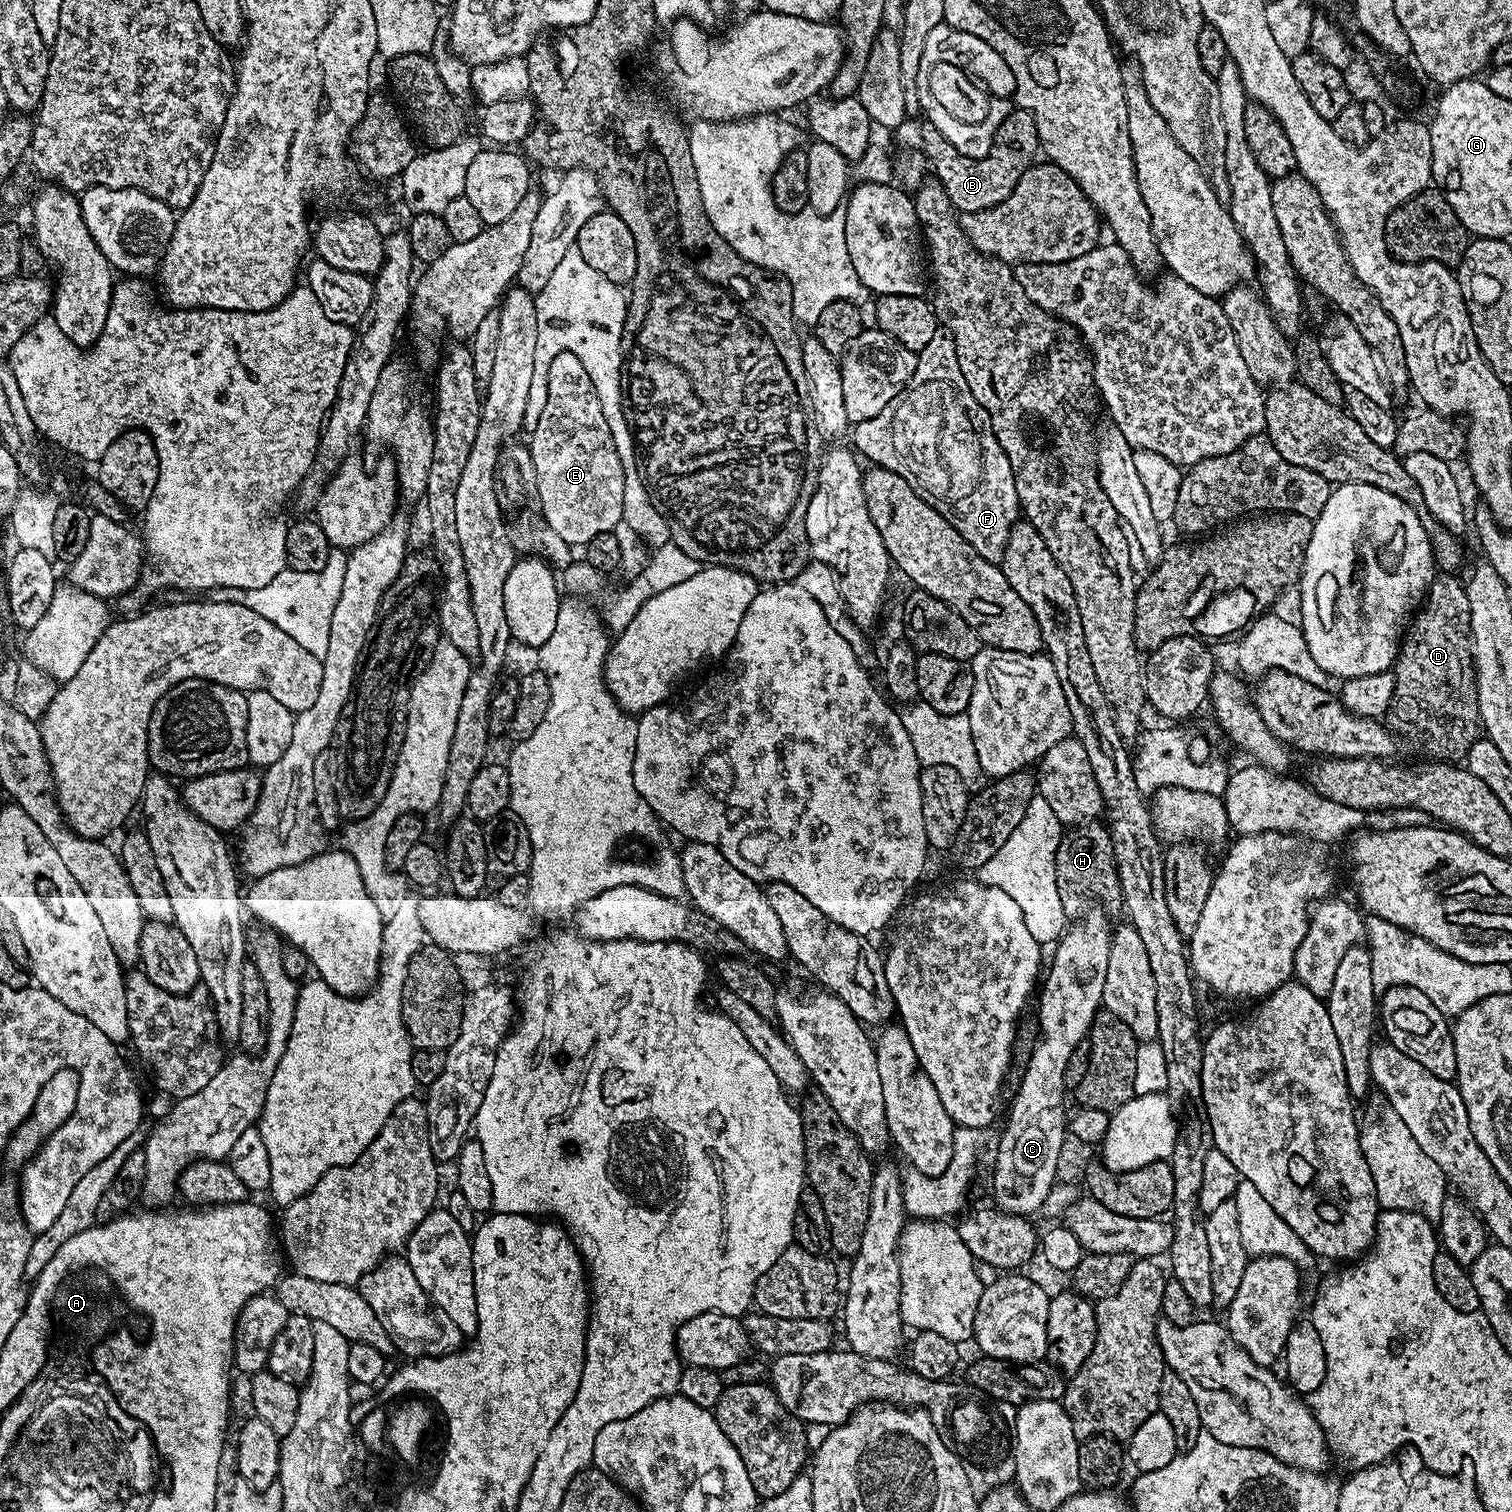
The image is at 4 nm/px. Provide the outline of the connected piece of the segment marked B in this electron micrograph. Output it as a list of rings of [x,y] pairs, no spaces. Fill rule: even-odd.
[[[1021,107],[1009,111],[1008,117],[1000,123],[994,134],[990,154],[980,160],[958,154],[958,150],[954,150],[954,146],[942,138],[933,124],[924,122],[921,125],[919,143],[922,151],[931,171],[936,171],[935,179],[946,190],[952,207],[960,214],[986,210],[990,206],[998,206],[998,202],[1006,202],[1006,198],[1010,198],[1010,190],[1018,186],[1018,178],[1022,178],[1022,174],[1026,174],[1026,170],[1032,167],[1041,151],[1034,118]]]

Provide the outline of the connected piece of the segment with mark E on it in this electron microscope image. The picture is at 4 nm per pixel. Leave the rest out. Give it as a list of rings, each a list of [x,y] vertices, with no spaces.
[[[560,351],[551,360],[547,372],[546,405],[543,406],[542,413],[535,417],[533,424],[535,424],[535,426],[531,438],[528,438],[528,445],[531,450],[531,461],[534,462],[535,477],[538,480],[538,486],[536,487],[537,501],[541,513],[545,516],[545,519],[548,520],[550,526],[557,531],[559,537],[564,539],[564,541],[573,548],[585,547],[585,545],[592,540],[592,538],[595,538],[597,534],[615,531],[617,525],[619,525],[625,517],[626,511],[624,512],[624,510],[628,504],[627,488],[625,486],[626,462],[621,449],[619,452],[616,446],[616,442],[618,443],[617,435],[610,430],[609,423],[606,422],[606,416],[602,411],[600,392],[597,390],[597,387],[594,386],[588,368],[583,366],[582,360],[576,352]]]

